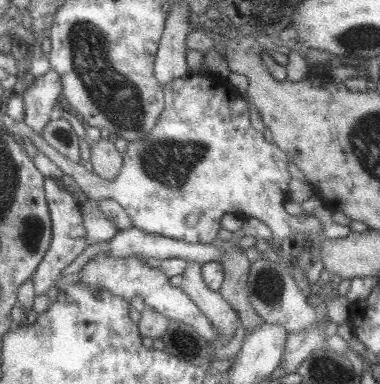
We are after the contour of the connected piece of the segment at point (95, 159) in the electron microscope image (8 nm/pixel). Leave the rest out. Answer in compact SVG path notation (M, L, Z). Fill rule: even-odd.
M103 135L98 142L92 142L92 170L105 180L115 180L121 170L121 155L115 149L114 139Z

